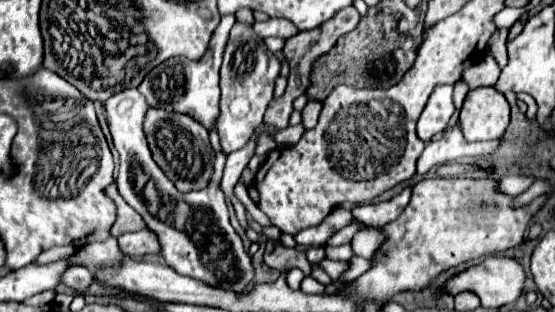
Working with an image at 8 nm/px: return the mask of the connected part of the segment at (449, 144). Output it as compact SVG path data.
M459 122L449 126L443 132L441 140L427 142L423 154L417 160L417 172L425 174L429 168L445 162L453 162L463 156L477 156L477 154L489 154L495 148L491 148L491 142L467 142Z

